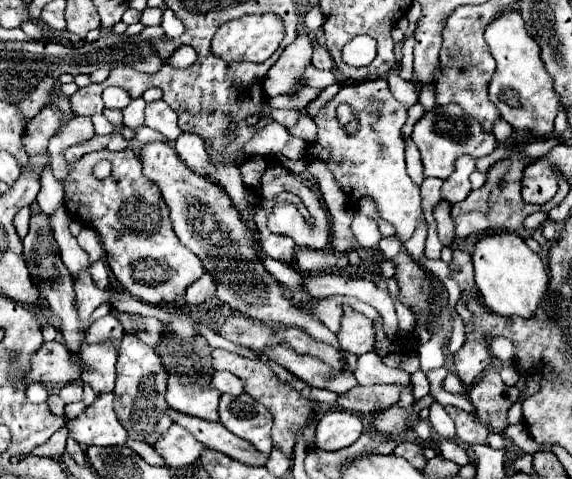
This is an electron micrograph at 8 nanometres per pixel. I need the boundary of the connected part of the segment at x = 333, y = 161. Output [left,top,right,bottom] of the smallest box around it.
[307,80,423,242]

